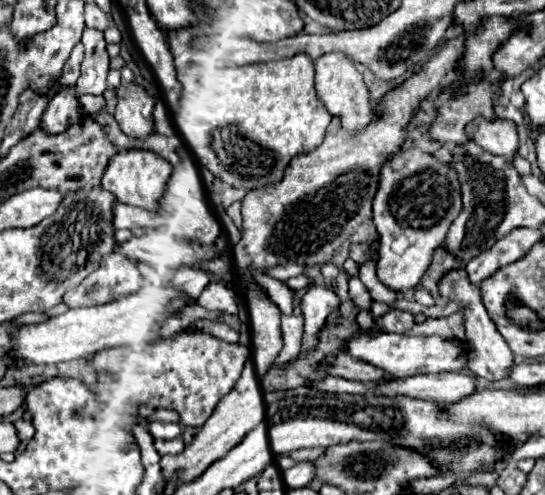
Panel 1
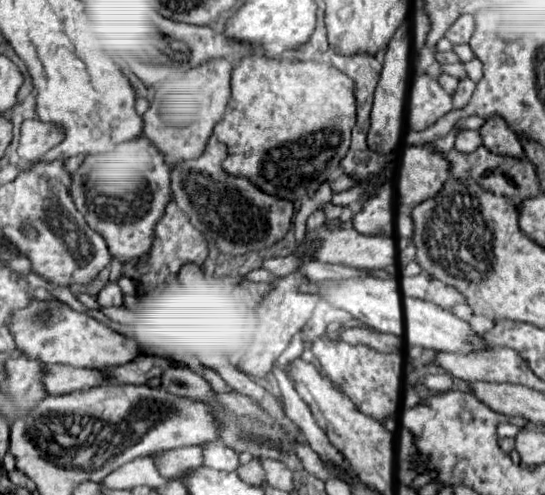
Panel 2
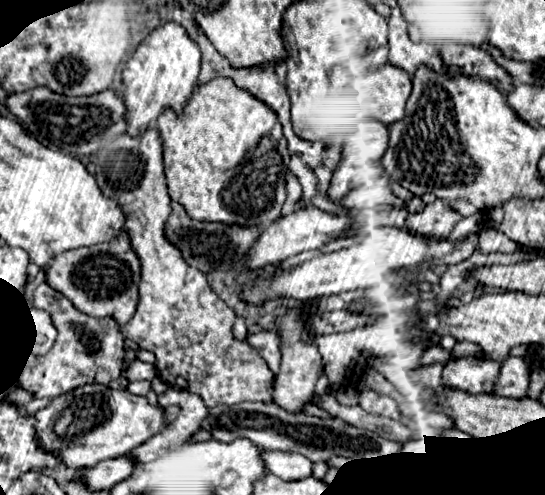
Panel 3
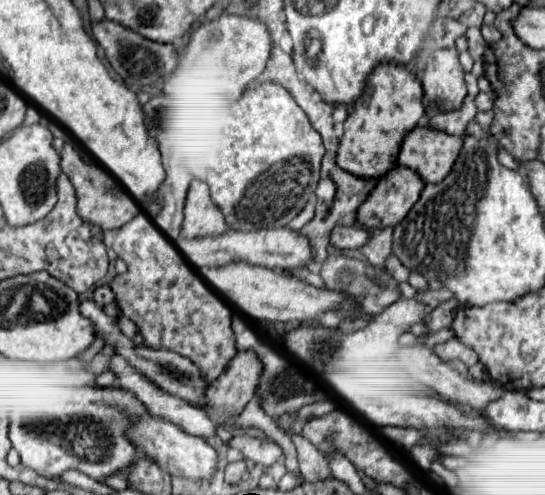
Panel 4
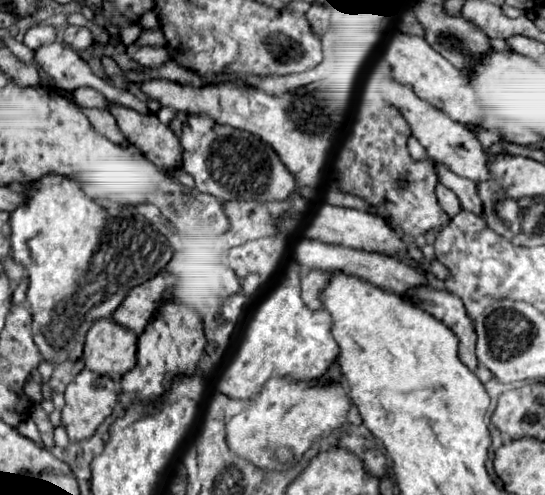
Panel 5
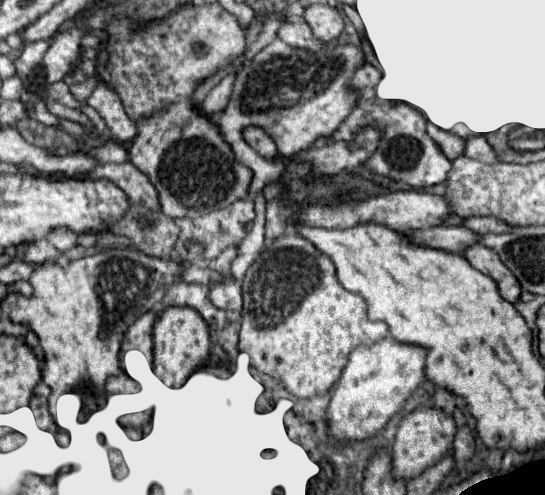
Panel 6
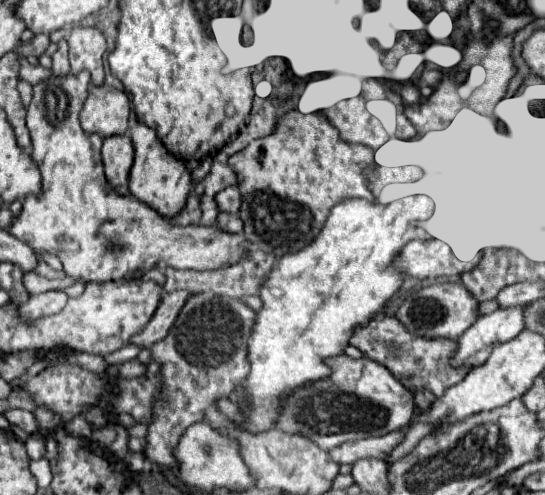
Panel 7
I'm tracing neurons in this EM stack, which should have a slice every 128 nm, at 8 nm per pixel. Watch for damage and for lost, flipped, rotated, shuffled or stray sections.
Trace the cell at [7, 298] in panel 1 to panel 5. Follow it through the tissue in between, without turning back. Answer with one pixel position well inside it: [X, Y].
[81, 256]

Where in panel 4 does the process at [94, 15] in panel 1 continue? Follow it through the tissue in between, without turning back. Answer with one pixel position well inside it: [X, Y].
[476, 43]

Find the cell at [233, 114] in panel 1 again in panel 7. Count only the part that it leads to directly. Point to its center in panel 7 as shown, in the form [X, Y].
[289, 182]

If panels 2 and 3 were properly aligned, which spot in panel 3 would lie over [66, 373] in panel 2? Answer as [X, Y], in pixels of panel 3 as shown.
[133, 456]

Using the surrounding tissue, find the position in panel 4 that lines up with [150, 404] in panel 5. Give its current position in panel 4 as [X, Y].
[386, 91]

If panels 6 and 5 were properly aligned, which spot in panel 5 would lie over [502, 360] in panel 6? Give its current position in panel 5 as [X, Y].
[446, 420]

